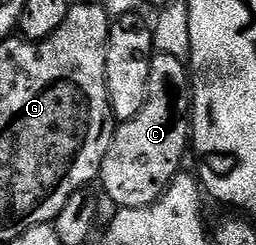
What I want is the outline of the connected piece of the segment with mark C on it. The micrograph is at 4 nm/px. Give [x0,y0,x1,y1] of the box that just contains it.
[98,54,191,208]

